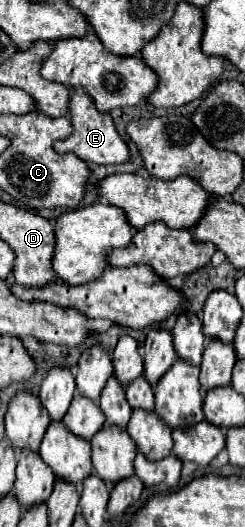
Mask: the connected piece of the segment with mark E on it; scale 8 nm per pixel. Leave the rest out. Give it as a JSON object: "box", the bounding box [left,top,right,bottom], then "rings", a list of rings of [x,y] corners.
{"box":[54,88,132,166],"rings":[[[72,88],[70,116],[72,116],[72,124],[74,124],[72,136],[54,144],[54,148],[60,154],[74,152],[84,162],[104,164],[104,166],[108,166],[108,164],[124,164],[124,162],[128,162],[132,158],[132,152],[128,148],[128,142],[118,134],[114,122],[112,122],[112,116],[110,114],[100,114],[96,110],[96,104],[92,102],[92,98],[84,90],[74,90]]]}

